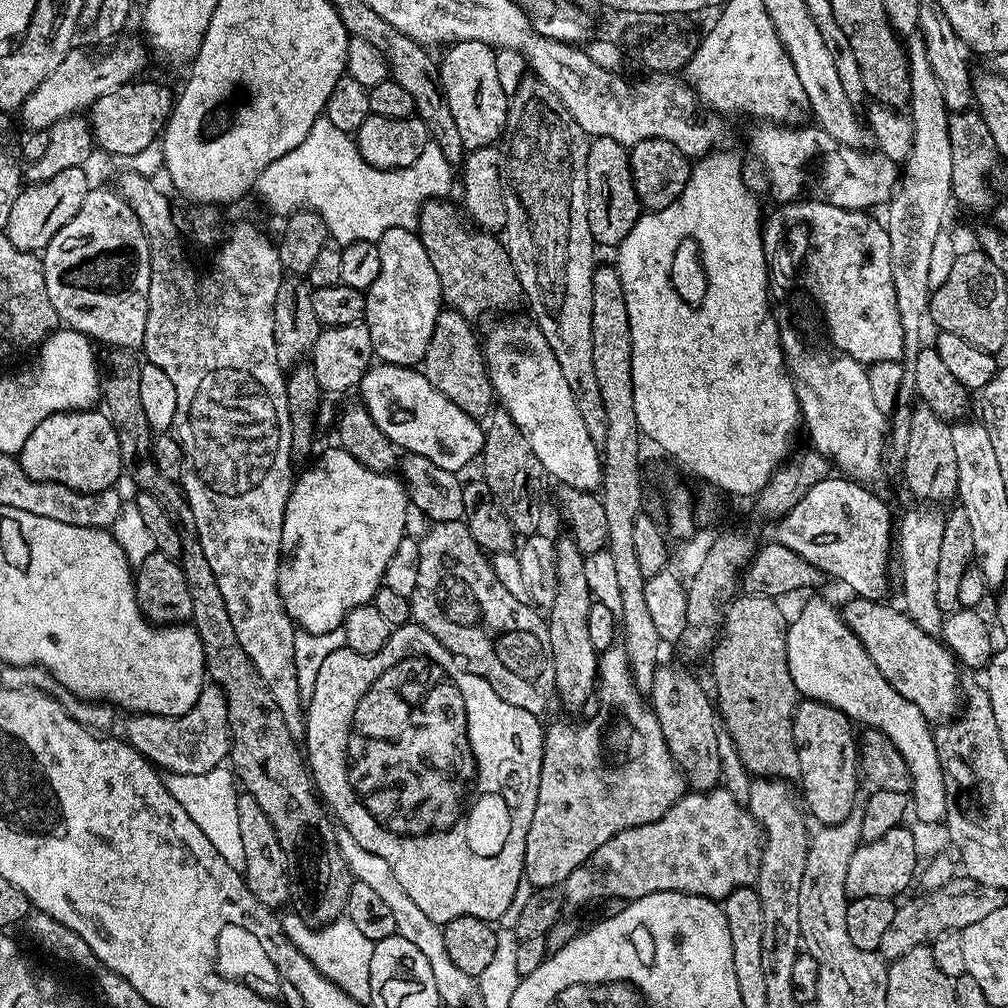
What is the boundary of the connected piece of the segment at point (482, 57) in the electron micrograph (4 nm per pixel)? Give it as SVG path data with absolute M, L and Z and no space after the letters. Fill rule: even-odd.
M457 40L448 50L444 60L442 56L439 61L440 87L448 99L450 114L454 114L454 123L458 125L465 149L495 145L505 135L510 103L509 93L504 92L502 82L498 82L496 52L491 44L477 40Z

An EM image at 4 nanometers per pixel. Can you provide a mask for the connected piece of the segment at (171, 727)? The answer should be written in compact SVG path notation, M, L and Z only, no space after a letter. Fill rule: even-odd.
M211 682L205 683L198 694L198 702L194 702L186 714L155 716L141 712L129 715L127 719L128 725L125 726L123 735L128 743L165 773L205 775L229 759L232 735L228 725L228 703L224 701L223 690Z

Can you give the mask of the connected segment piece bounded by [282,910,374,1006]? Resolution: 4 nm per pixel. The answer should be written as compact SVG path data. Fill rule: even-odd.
M295 911L283 913L282 927L288 941L302 950L310 962L330 982L334 982L350 998L354 998L362 1006L370 1001L370 954L374 954L374 941L366 938L366 934L358 931L358 926L346 918L325 924L322 928L311 928L310 925L297 916Z

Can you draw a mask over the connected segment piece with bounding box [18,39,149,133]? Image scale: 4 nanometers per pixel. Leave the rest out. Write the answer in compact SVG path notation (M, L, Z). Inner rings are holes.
M123 40L112 46L117 48L112 48L109 52L88 53L83 52L80 46L73 47L72 51L66 54L66 58L58 62L58 67L50 70L50 74L46 74L46 78L42 78L42 82L38 82L38 86L34 86L30 95L20 103L19 123L23 127L25 124L29 133L53 128L67 116L91 109L98 98L118 90L118 86L133 83L143 73L140 71L143 70L149 53L141 41L140 45L136 40Z

